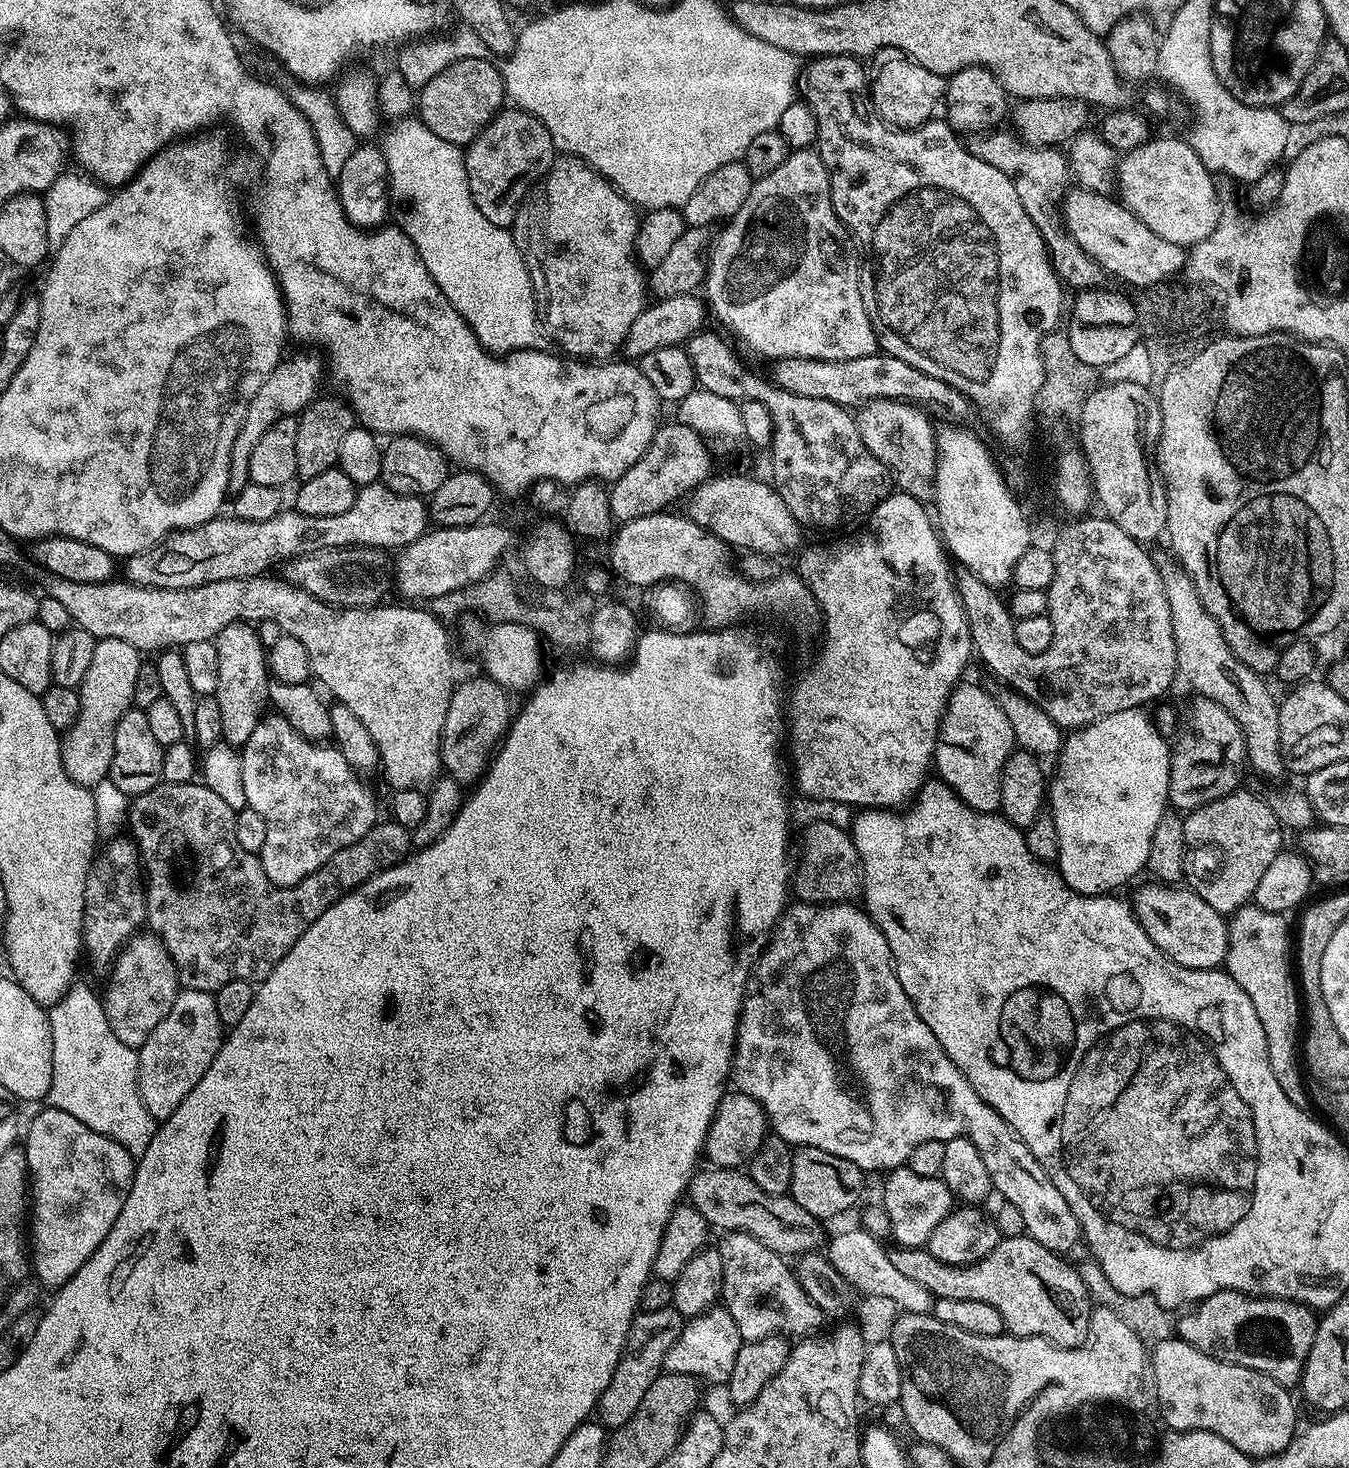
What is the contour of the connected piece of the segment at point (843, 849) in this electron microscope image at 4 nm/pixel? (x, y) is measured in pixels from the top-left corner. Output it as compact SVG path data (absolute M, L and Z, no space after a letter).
M820 818L804 832L804 854L794 870L794 896L805 904L847 904L861 899L864 867L851 835L845 829Z

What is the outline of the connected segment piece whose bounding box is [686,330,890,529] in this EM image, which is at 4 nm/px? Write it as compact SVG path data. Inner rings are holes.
M701 330L686 341L686 351L694 366L697 385L706 391L737 402L757 400L768 408L775 428L772 452L771 483L786 502L790 514L805 529L836 528L855 516L863 517L890 495L890 477L887 468L866 450L862 434L856 425L855 415L841 404L826 402L826 398L802 398L776 387L775 383L754 376L737 358L735 352L718 333Z

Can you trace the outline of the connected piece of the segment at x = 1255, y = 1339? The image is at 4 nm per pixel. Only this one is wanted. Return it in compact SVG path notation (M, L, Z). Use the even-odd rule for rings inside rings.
M1215 1292L1199 1301L1184 1317L1177 1319L1174 1332L1179 1339L1190 1346L1202 1350L1202 1354L1210 1354L1227 1364L1246 1366L1250 1370L1258 1370L1274 1382L1289 1390L1295 1389L1300 1382L1300 1371L1304 1369L1306 1358L1310 1354L1310 1346L1314 1342L1318 1316L1306 1304L1296 1304L1292 1300L1270 1300L1243 1296L1241 1292Z

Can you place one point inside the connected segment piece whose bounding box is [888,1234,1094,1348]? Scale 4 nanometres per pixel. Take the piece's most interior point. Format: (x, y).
(1036, 1292)

